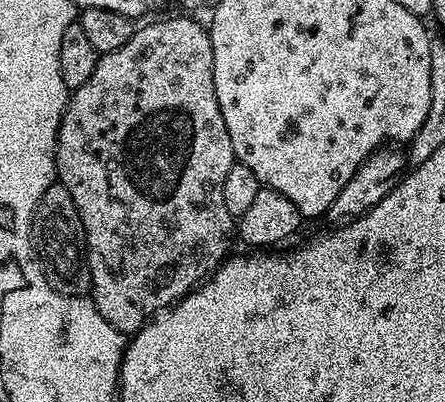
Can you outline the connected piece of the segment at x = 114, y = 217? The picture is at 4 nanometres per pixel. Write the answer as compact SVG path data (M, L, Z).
M194 17L163 18L160 22L151 22L148 26L140 25L133 36L129 36L129 44L121 44L108 54L100 54L97 68L93 68L93 76L81 84L81 88L70 91L67 107L63 110L63 119L59 125L59 139L55 145L55 172L58 185L64 186L73 196L73 204L77 204L77 212L81 216L83 231L87 237L87 263L91 273L90 299L95 303L97 312L124 334L130 336L140 330L155 315L175 305L179 299L191 293L210 275L232 249L233 231L236 219L231 217L225 204L223 189L225 176L229 176L229 168L236 165L233 144L229 136L229 128L225 128L225 116L221 116L221 108L217 104L217 92L213 84L213 44L211 32L206 25L194 22Z

